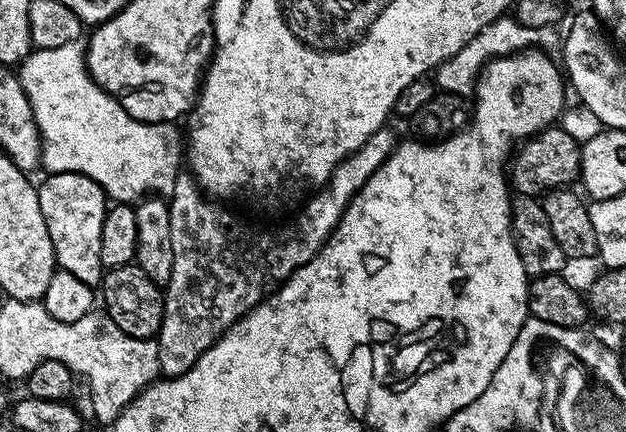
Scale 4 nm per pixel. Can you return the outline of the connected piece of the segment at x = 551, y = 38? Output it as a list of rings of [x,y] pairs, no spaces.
[[[499,18],[493,20],[488,26],[482,28],[480,34],[476,34],[473,40],[469,40],[464,48],[461,48],[446,60],[439,64],[433,73],[432,79],[443,93],[453,94],[459,98],[465,98],[466,95],[473,93],[476,88],[479,71],[486,67],[491,58],[500,56],[513,56],[515,52],[521,52],[531,46],[537,46],[542,50],[550,50],[559,43],[558,36],[553,27],[533,28],[532,26],[522,25],[515,18]]]

